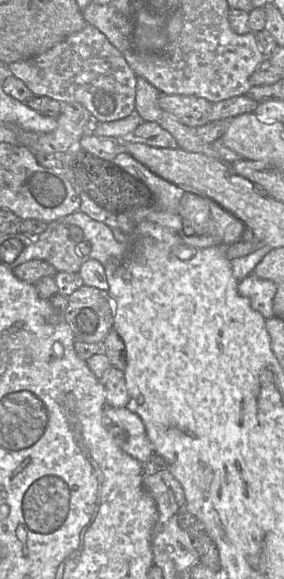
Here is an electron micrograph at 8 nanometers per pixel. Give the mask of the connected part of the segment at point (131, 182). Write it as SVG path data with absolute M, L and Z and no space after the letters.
M78 151L75 162L72 164L74 186L80 196L80 211L92 219L116 228L131 235L136 226L149 221L172 228L186 236L209 236L221 241L223 245L232 245L242 240L245 224L222 208L215 201L193 192L186 192L183 188L173 184L151 172L147 167L137 161L128 153L120 153L112 161L103 160L91 153Z

